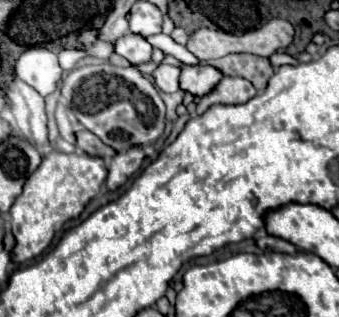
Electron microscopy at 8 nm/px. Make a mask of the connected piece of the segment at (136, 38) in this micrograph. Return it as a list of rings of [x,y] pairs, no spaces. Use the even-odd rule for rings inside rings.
[[[130,33],[126,38],[121,36],[115,42],[115,52],[121,54],[131,64],[145,64],[145,62],[151,62],[153,46],[143,36]]]

